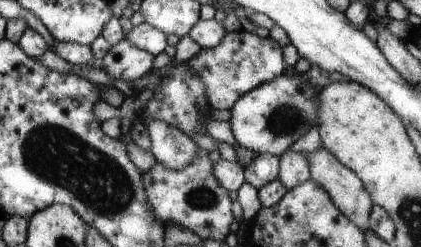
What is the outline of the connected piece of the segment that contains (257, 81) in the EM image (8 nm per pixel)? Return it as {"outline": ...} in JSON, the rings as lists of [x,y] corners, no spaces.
{"outline":[[[244,29],[226,33],[219,45],[211,49],[201,48],[201,51],[186,63],[201,75],[208,87],[209,104],[216,111],[230,110],[239,97],[267,81],[273,81],[275,77],[286,72],[287,68],[283,60],[282,45],[269,36],[263,38]]]}

